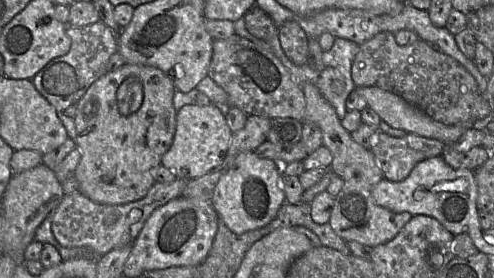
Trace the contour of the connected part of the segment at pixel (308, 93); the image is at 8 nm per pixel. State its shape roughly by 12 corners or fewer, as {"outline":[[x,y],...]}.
{"outline":[[316,85],[303,123],[320,128],[343,180],[328,223],[346,242],[389,242],[413,215],[374,202],[384,176]]}

